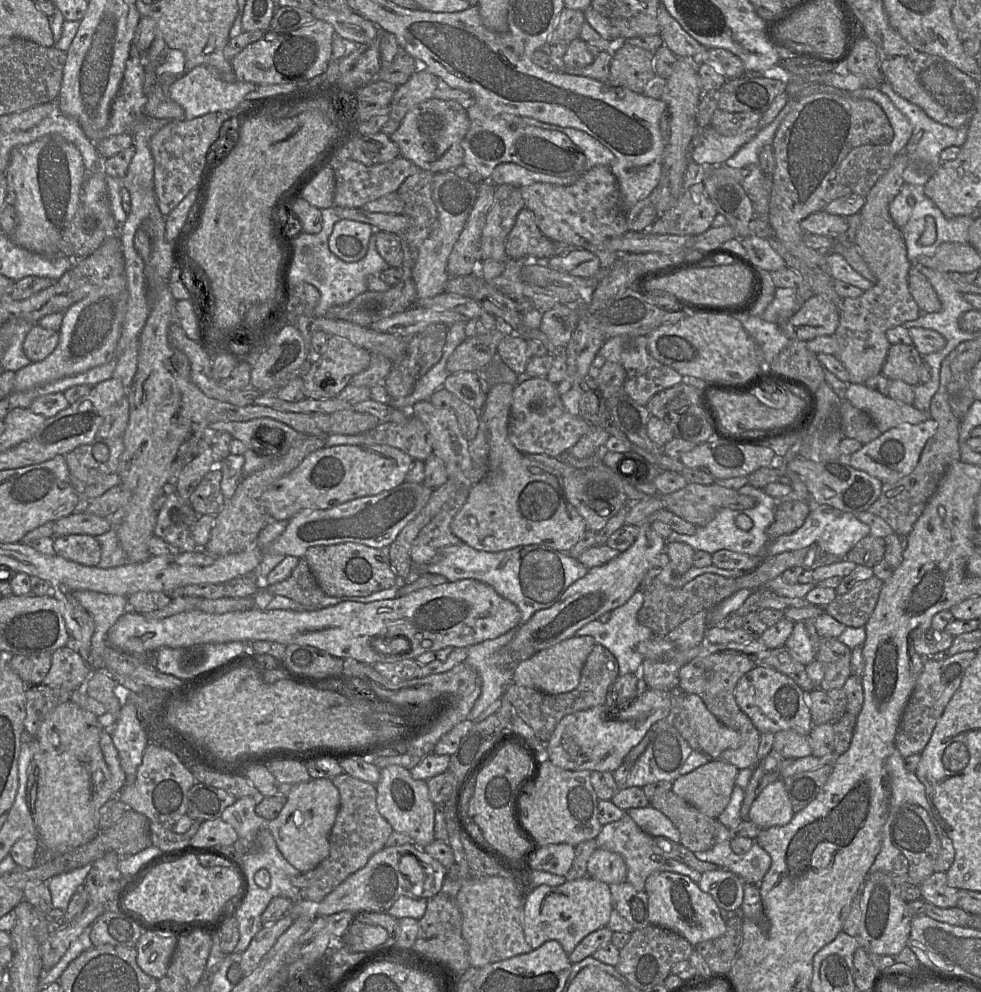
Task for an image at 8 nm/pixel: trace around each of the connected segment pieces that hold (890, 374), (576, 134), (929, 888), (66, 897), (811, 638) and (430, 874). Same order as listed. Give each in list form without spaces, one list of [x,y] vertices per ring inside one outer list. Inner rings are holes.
[[[892,344],[881,373],[890,380],[901,380],[911,386],[920,383],[923,359],[913,344]]]
[[[523,117],[522,120],[530,126],[546,130],[556,130],[565,134],[584,154],[585,171],[598,165],[609,167],[614,161],[614,154],[600,141],[586,132],[575,128],[561,127],[554,124],[544,123],[530,117]]]
[[[934,872],[919,884],[922,899],[939,908],[957,906],[959,889],[950,887],[946,872]]]
[[[88,863],[70,872],[55,875],[47,881],[54,908],[67,910],[70,900],[78,887],[84,885],[91,867],[92,863]]]
[[[805,619],[794,623],[793,631],[785,646],[798,662],[807,666],[816,659],[819,639],[814,620]]]
[[[416,844],[384,847],[375,853],[363,868],[351,874],[322,901],[313,902],[300,898],[299,901],[294,902],[289,913],[294,920],[302,915],[318,917],[332,915],[341,911],[350,911],[353,914],[358,914],[363,911],[385,913],[388,912],[400,896],[406,896],[412,899],[428,899],[438,894],[441,891],[446,875],[447,868]],[[403,855],[413,855],[417,858],[426,874],[424,881],[411,883],[399,871],[399,861]]]

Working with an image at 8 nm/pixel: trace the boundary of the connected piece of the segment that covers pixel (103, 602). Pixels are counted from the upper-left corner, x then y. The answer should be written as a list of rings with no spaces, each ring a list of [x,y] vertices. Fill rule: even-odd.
[[[89,590],[72,593],[74,599],[93,617],[95,630],[91,638],[89,666],[102,669],[102,652],[106,649],[107,632],[129,609],[128,599],[121,595],[109,595]]]

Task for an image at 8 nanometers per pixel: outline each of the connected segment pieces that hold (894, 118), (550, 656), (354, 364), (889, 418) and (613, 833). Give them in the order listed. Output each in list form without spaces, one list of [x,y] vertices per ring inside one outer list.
[[[860,88],[853,91],[859,99],[868,99],[877,103],[887,115],[893,129],[893,139],[889,144],[892,156],[897,156],[905,150],[912,135],[912,126],[906,116],[898,110],[890,98],[879,88]]]
[[[573,636],[563,640],[517,663],[513,667],[512,682],[547,694],[570,692],[578,686],[582,669],[596,644],[592,636]]]
[[[328,335],[325,352],[310,360],[302,373],[305,397],[315,400],[336,398],[355,375],[369,366],[370,359],[371,353],[365,348],[352,344],[346,338]]]
[[[850,383],[846,399],[856,408],[866,412],[881,433],[900,424],[919,424],[930,418],[930,412],[924,413],[913,405],[898,402],[865,384]]]
[[[628,814],[618,821],[604,825],[596,840],[598,848],[615,852],[624,858],[627,866],[627,881],[637,890],[645,891],[646,879],[654,872],[669,871],[683,874],[695,883],[701,879],[702,873],[667,856],[659,848],[654,837],[644,832]]]

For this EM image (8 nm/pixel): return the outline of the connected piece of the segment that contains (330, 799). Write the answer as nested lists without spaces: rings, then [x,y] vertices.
[[[310,779],[292,784],[287,802],[278,817],[267,822],[267,828],[284,858],[301,873],[319,865],[330,853],[330,833],[340,808],[340,793],[331,779]]]

